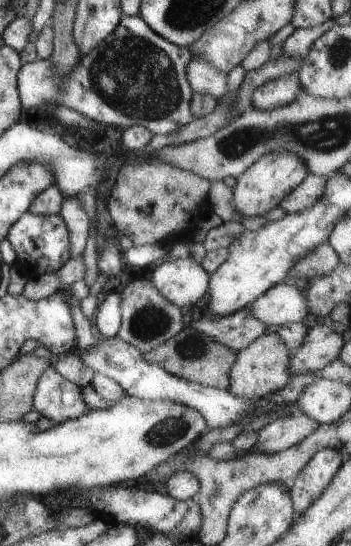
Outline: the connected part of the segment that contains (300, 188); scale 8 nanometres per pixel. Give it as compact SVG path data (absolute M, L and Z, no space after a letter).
M308 173L306 178L298 186L295 186L288 196L284 196L280 207L286 214L300 214L302 210L316 204L316 200L324 194L326 182L328 182L328 177Z

